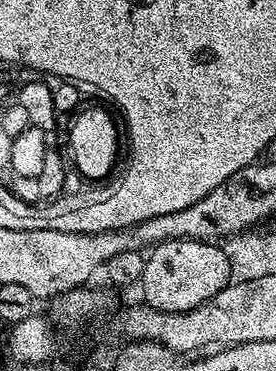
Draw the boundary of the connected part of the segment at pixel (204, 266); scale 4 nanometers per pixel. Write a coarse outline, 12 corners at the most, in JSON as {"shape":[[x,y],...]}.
{"shape":[[166,241],[143,263],[142,300],[201,307],[231,281],[209,241]]}

